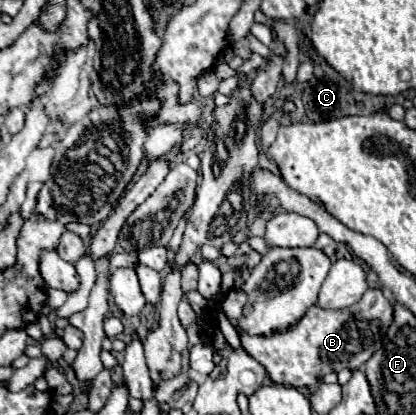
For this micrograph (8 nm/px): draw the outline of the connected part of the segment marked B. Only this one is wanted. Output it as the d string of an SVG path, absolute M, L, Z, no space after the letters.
M367 289L363 299L355 303L353 307L339 309L339 311L321 311L317 305L313 305L305 319L293 327L293 331L283 331L281 335L271 335L271 337L247 337L241 335L243 347L267 369L267 375L279 383L279 385L291 385L291 387L315 387L317 381L323 379L323 375L331 371L341 371L345 367L359 369L383 343L383 337L393 321L393 307L389 299L383 295L381 289Z

